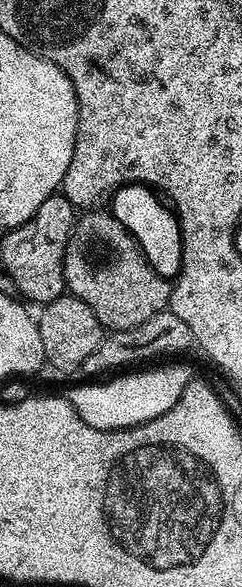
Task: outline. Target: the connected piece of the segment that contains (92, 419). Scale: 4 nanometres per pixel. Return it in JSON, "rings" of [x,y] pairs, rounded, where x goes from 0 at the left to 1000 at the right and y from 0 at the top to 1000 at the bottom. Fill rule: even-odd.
{"rings":[[[715,615],[707,622],[674,625],[607,625],[595,629],[566,629],[529,635],[508,635],[471,641],[467,646],[434,654],[417,649],[393,649],[384,656],[318,656],[269,670],[269,678],[285,688],[326,705],[331,714],[360,724],[376,724],[393,731],[426,731],[430,734],[475,734],[508,729],[566,727],[574,722],[603,721],[632,716],[640,710],[665,709],[674,704],[707,697],[740,676],[756,673],[756,664],[773,656],[802,647],[793,625],[773,618],[731,618],[748,615]]]}

